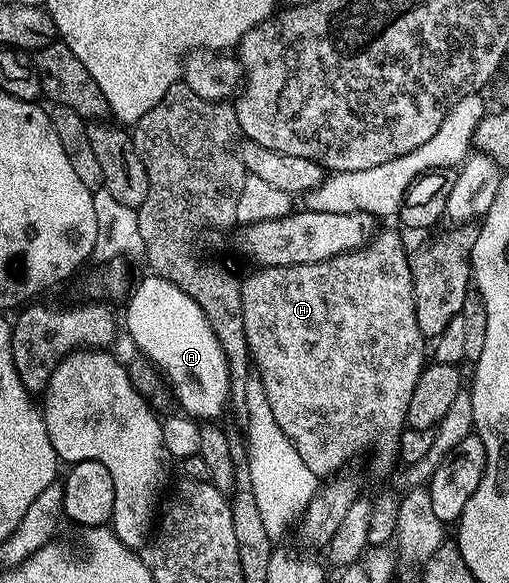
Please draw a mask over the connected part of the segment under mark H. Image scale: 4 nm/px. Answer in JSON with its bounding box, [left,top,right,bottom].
[241,230,428,480]

